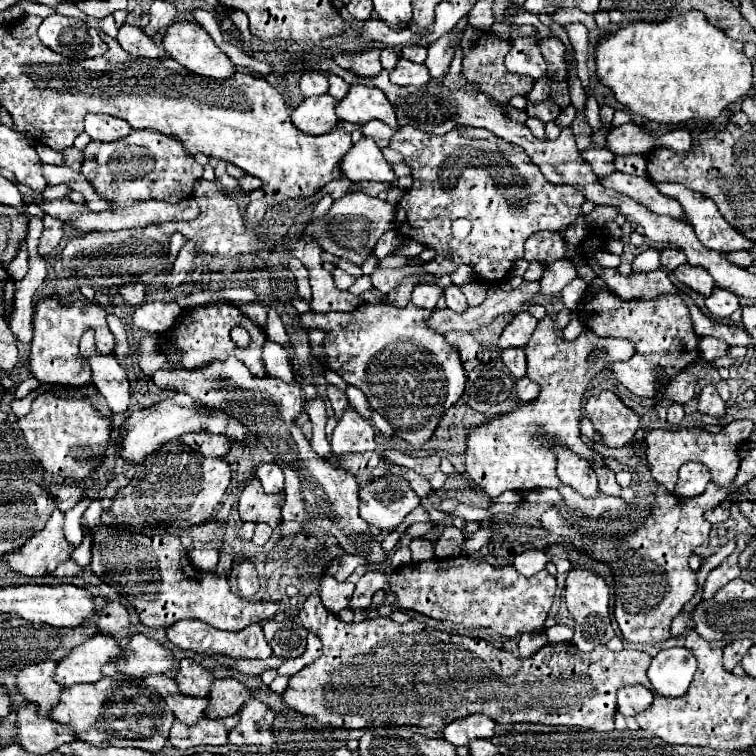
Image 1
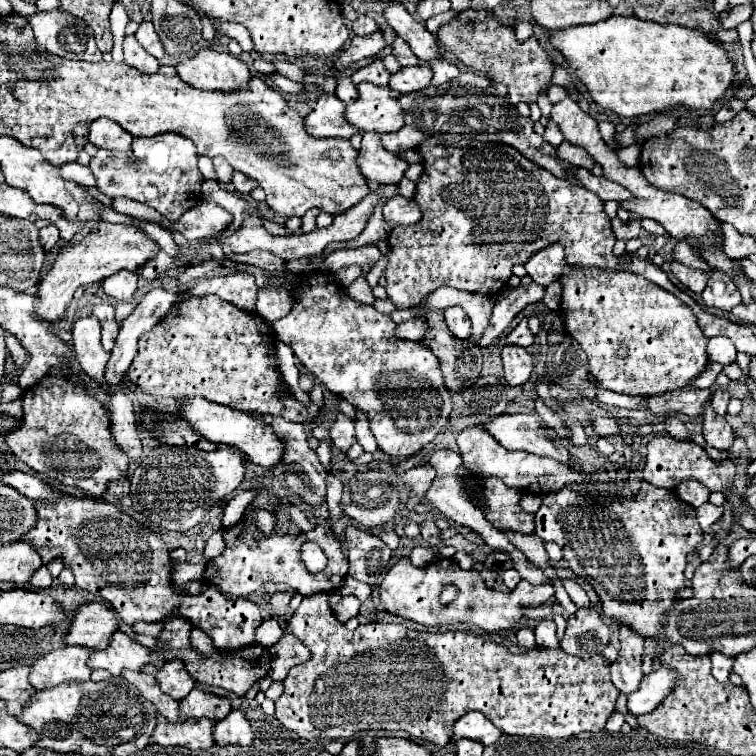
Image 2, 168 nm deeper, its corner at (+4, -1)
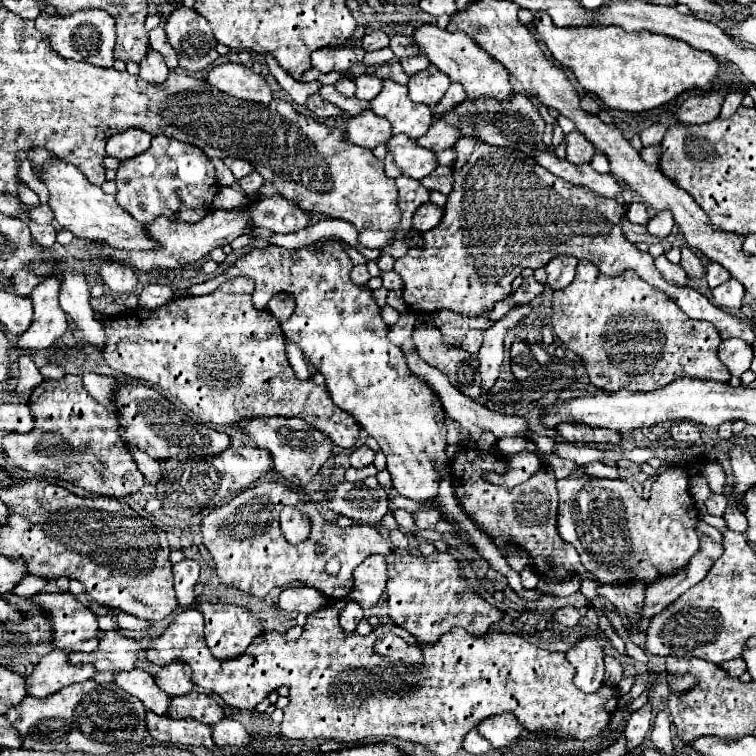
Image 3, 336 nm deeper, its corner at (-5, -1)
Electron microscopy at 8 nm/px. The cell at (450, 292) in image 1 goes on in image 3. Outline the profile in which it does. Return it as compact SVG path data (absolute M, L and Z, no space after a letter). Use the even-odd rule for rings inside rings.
M469 330L465 334L465 342L463 342L463 350L469 354L477 354L481 348L481 340L483 340L483 330Z

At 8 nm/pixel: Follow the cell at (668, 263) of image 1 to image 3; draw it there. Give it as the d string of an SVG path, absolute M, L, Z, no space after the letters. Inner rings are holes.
M715 262L707 266L707 282L709 282L709 288L715 288L715 286L727 282L729 278L731 278L731 272L725 270L723 266L719 266Z

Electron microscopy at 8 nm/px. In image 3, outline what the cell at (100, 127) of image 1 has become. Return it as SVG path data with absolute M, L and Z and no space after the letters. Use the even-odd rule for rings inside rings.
M129 130L123 134L115 134L107 142L107 156L113 156L117 160L129 160L139 156L151 146L151 134L145 130Z

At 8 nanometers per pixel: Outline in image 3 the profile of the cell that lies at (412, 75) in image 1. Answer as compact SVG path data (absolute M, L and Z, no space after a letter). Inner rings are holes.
M429 66L427 70L419 72L417 76L411 76L409 80L409 98L413 102L421 102L427 106L435 106L447 92L451 80L445 78L437 68Z

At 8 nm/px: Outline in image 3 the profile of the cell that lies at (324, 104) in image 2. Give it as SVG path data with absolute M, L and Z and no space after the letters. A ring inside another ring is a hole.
M363 112L355 118L345 120L345 134L347 138L357 144L357 146L365 146L365 148L375 148L379 144L385 144L391 138L391 122L373 114L373 112Z

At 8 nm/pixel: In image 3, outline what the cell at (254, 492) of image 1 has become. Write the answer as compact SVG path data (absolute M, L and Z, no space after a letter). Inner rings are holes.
M285 508L281 512L281 530L289 542L303 542L311 532L311 520L297 508Z

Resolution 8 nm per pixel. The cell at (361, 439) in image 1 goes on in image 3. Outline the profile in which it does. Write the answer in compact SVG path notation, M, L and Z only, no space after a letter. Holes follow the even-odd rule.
M369 466L369 468L363 468L363 470L355 470L355 468L347 468L345 472L345 480L349 482L361 482L369 476L377 476L378 470L375 466Z

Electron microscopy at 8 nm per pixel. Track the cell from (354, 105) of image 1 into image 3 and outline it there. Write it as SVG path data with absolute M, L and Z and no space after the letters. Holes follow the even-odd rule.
M383 80L383 90L371 102L371 110L393 124L393 134L403 132L409 138L423 136L433 124L431 108L411 102L407 86L393 80Z

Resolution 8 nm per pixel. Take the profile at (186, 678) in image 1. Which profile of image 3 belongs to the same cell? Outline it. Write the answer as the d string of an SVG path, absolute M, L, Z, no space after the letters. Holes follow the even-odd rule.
M173 660L157 672L155 684L169 696L183 696L185 692L191 692L193 682L189 664L185 664L183 660Z

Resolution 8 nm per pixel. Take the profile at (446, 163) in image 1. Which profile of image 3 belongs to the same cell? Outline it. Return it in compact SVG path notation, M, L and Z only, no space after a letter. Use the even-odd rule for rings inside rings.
M474 136L460 138L453 150L457 153L457 158L452 164L455 184L453 192L447 196L447 206L441 224L423 234L423 248L409 248L407 256L395 260L395 272L399 272L403 278L403 300L413 312L427 314L451 310L465 316L483 316L493 310L495 302L505 300L511 294L511 282L521 274L521 270L539 268L555 256L569 254L579 260L589 260L597 264L599 272L603 272L605 276L619 276L625 270L633 270L641 280L669 294L671 300L675 300L689 318L711 322L723 338L741 338L749 344L755 342L755 332L743 320L713 306L701 292L693 288L679 288L675 284L669 284L661 276L652 256L648 252L638 250L635 244L625 238L621 230L621 218L625 216L625 208L619 202L599 196L589 188L573 186L553 176L551 172L545 172L531 156L519 150L478 142Z

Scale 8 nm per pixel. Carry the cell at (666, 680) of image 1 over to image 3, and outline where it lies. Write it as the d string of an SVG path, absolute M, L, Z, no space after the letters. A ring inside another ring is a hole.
M651 702L645 708L631 714L631 718L627 720L625 732L623 732L623 736L627 740L627 744L625 744L627 752L633 752L635 748L639 748L645 742L645 736L651 728L651 720L653 720L651 718Z

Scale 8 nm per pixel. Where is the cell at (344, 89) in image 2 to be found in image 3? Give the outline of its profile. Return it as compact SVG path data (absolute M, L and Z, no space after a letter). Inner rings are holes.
M361 74L361 76L355 78L355 86L357 86L357 92L355 92L357 98L373 100L381 92L383 82L373 74Z

